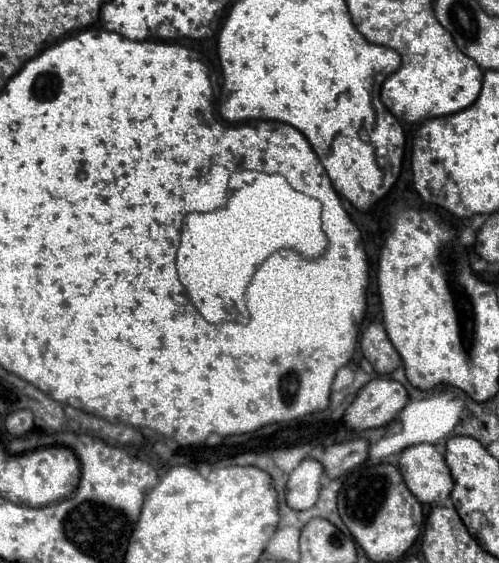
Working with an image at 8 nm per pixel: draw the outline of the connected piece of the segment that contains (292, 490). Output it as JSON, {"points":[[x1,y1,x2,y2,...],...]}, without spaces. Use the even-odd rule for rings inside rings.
{"points":[[304,459,288,475,288,483,284,487,286,505,290,509,294,509,294,511,310,509,316,503,316,499,318,499,318,491,322,487,322,481,324,481,322,465,318,461]]}

